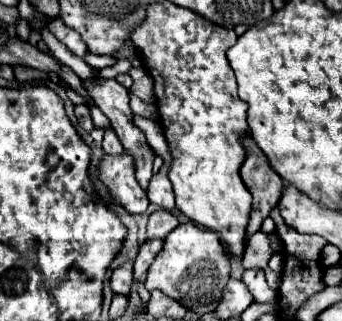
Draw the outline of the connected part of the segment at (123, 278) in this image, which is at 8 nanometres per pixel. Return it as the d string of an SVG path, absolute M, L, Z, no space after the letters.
M125 263L111 275L111 291L115 295L129 297L131 295L131 285L133 285L133 263Z

